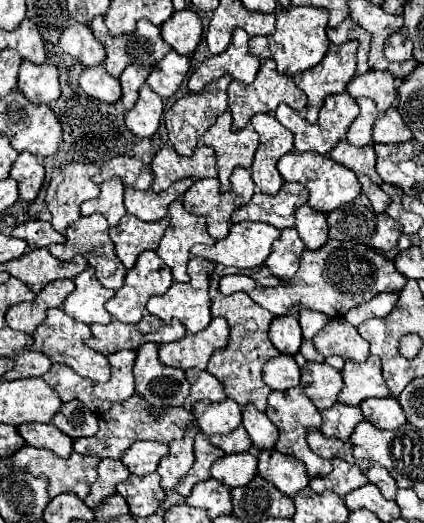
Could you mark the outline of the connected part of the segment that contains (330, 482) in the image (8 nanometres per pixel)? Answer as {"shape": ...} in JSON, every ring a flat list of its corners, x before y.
{"shape":[[331,458,331,464,333,464,333,470,327,476,315,476,313,480,309,480,309,486,315,492,333,490,343,498,349,490,367,484,367,476,365,472,359,470,357,464,347,464,341,458]]}

